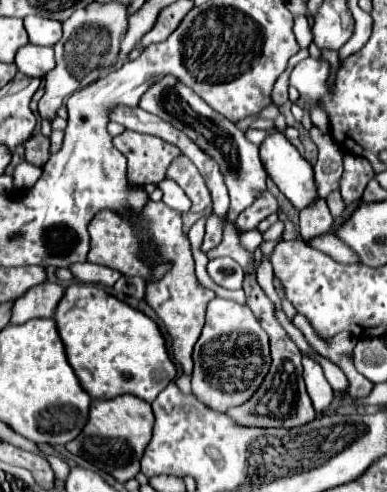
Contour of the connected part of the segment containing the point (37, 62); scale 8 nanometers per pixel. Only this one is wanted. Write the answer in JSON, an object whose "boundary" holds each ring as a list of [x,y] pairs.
{"boundary":[[[26,44],[22,50],[16,54],[16,66],[22,74],[34,76],[34,78],[44,78],[54,66],[54,48],[44,48],[44,46],[34,46]]]}

